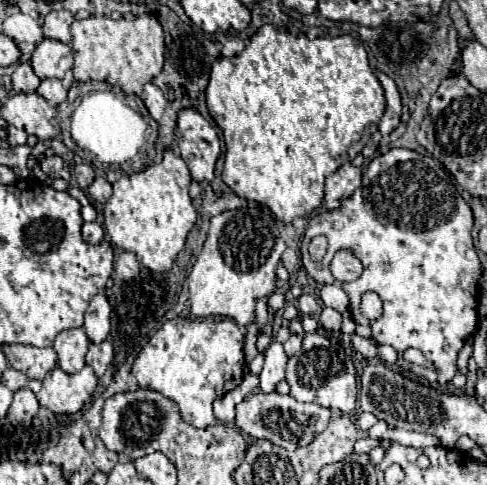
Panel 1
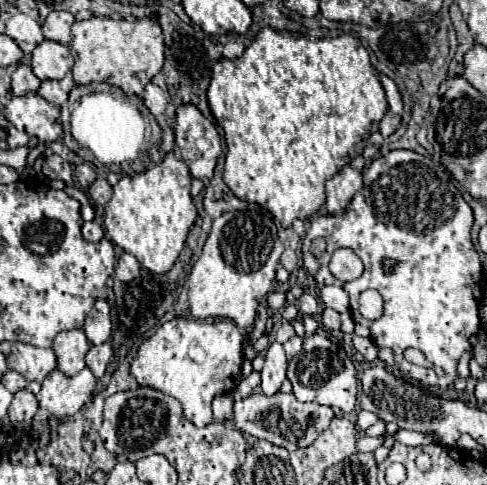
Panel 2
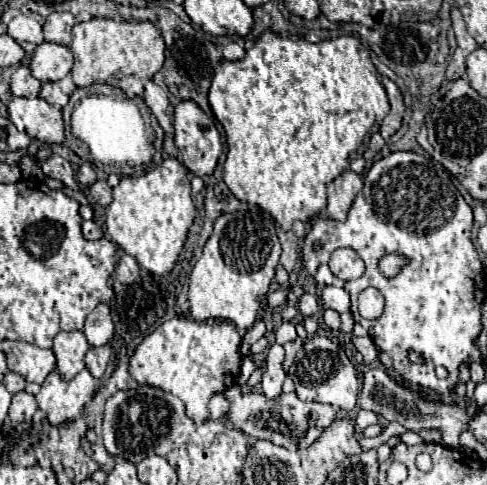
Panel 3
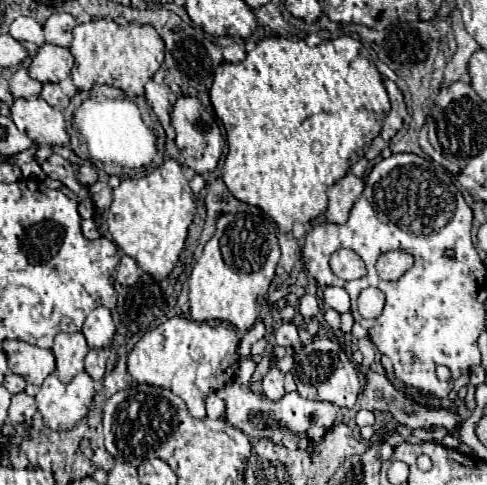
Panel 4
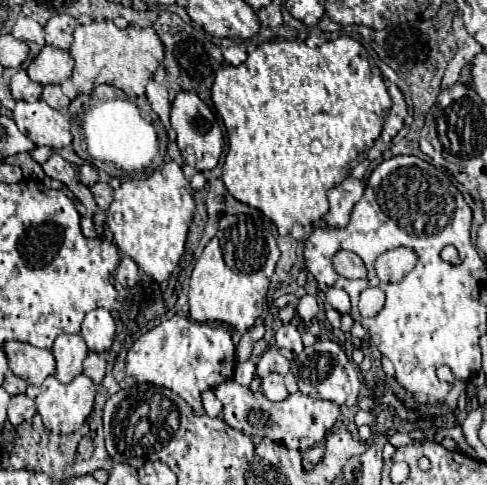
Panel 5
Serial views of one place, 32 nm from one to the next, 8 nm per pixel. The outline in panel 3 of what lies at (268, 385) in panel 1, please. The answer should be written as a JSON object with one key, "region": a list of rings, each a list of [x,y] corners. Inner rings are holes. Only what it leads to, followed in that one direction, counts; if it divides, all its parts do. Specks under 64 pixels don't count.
{"region":[[[280,344],[270,346],[270,352],[266,356],[266,372],[262,378],[262,390],[264,396],[276,398],[282,394],[282,384],[286,378],[286,372],[282,370],[282,360],[284,360],[284,348]]]}

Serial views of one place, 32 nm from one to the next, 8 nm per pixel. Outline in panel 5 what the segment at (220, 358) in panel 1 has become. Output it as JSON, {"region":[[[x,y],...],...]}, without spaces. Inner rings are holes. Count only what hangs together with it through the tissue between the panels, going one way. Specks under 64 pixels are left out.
{"region":[[[172,316],[156,328],[142,334],[126,354],[126,374],[138,382],[150,382],[180,394],[196,414],[204,414],[200,394],[234,376],[236,354],[232,332],[226,326],[194,322],[184,316]]]}

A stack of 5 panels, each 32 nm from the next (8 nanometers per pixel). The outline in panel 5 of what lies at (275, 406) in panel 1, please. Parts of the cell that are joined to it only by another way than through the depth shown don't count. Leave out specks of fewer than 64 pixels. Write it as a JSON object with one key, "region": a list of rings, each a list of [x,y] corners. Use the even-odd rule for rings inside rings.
{"region":[[[226,380],[224,384],[218,384],[214,388],[216,398],[222,402],[222,420],[248,434],[248,436],[258,436],[258,438],[270,438],[278,444],[284,444],[286,448],[294,450],[306,450],[324,440],[324,436],[334,428],[340,408],[328,400],[318,400],[304,396],[302,392],[290,394],[284,402],[270,402],[262,392],[254,392],[250,388],[240,386],[238,382]]]}

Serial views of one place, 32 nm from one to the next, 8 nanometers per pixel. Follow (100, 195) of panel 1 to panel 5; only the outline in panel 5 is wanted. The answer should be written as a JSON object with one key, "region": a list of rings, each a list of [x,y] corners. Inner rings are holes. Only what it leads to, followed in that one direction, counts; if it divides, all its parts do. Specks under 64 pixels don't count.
{"region":[[[98,182],[98,184],[94,184],[90,190],[92,190],[92,194],[94,194],[96,204],[98,204],[102,210],[108,210],[108,206],[112,204],[112,188],[110,188],[110,184]]]}

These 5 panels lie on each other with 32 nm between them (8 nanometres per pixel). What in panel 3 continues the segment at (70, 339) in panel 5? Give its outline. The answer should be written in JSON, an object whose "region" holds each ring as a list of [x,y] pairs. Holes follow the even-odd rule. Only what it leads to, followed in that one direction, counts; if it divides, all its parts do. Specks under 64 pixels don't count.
{"region":[[[58,332],[54,338],[52,352],[56,354],[56,370],[62,380],[72,380],[78,372],[84,370],[84,356],[88,352],[86,336],[78,332]]]}

